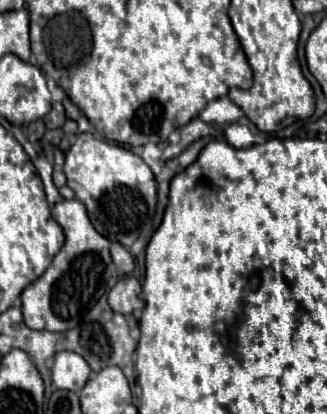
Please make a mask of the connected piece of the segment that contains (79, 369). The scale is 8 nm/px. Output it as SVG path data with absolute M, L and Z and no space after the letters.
M59 351L55 355L55 363L51 369L51 379L57 389L67 389L67 391L81 391L81 387L89 379L89 365L81 355L73 351Z

